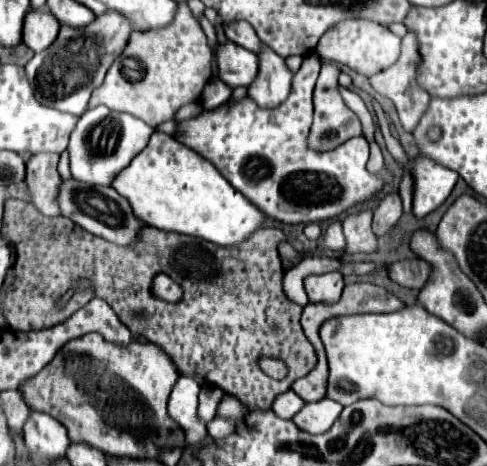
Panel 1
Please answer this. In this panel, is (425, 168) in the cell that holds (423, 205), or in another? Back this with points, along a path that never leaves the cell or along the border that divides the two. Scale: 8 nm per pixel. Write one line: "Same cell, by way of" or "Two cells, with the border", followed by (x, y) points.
Same cell, by way of (419, 199), (430, 183)

